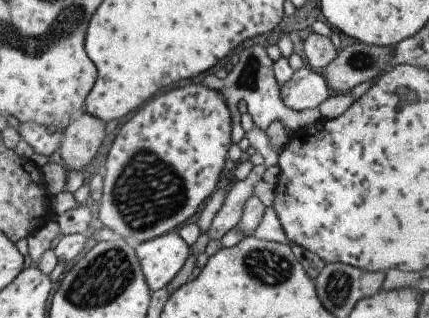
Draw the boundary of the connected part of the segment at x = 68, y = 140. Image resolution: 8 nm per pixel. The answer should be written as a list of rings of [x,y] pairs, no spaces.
[[[82,113],[63,130],[58,146],[62,166],[89,175],[90,161],[96,155],[103,138],[105,123]]]

